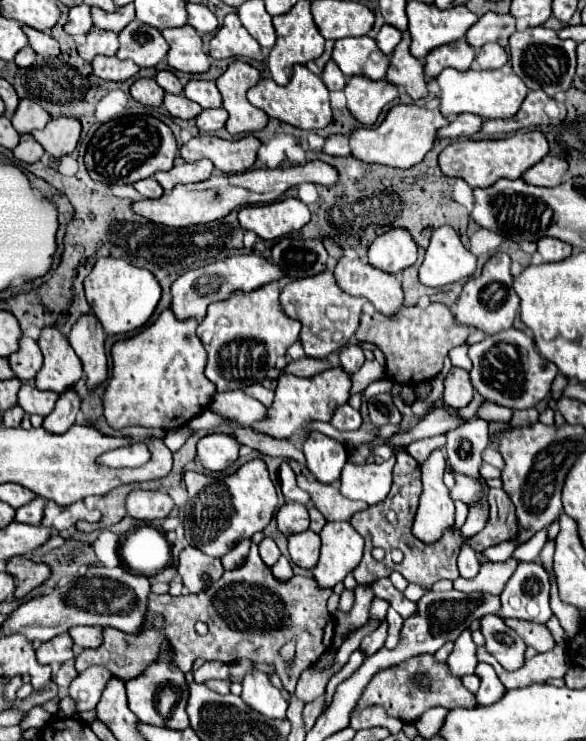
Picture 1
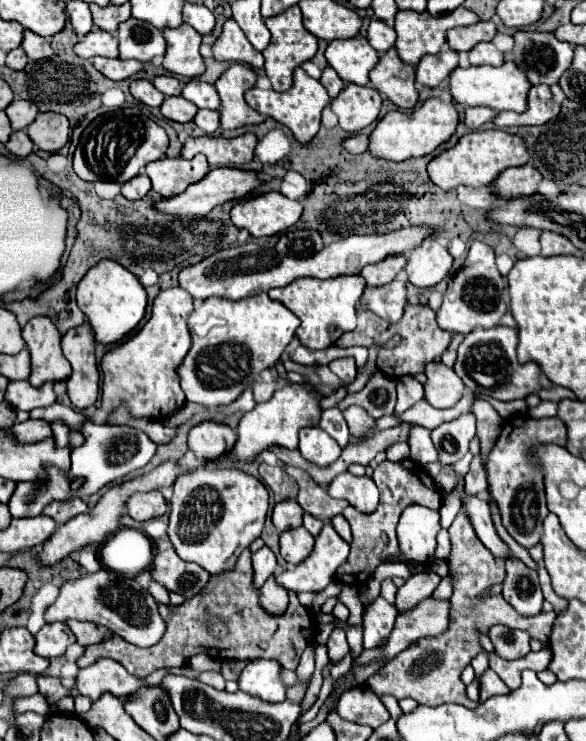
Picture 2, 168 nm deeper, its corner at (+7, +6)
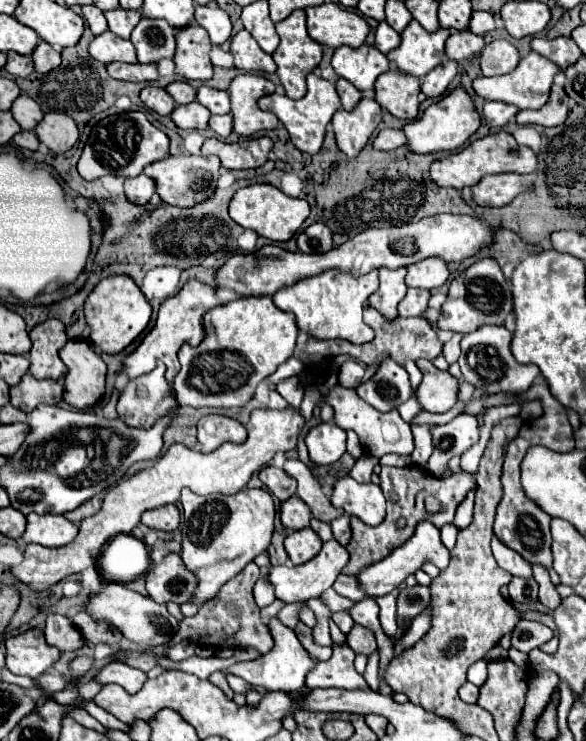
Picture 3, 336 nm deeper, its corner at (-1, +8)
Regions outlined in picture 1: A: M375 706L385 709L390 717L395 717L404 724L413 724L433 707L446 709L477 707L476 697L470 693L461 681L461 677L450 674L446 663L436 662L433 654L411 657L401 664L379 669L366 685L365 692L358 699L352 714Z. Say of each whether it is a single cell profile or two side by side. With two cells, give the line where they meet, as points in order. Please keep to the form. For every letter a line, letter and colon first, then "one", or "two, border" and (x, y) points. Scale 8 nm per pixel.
A: one

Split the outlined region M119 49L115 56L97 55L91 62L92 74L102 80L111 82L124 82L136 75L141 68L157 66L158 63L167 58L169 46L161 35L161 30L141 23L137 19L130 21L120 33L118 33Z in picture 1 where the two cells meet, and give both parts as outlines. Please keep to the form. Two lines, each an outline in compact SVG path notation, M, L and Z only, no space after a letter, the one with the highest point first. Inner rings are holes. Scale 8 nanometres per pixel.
M137 19L130 21L118 33L119 49L116 57L130 60L140 68L150 68L167 58L169 46L161 35L161 30L141 23Z
M97 55L91 62L92 74L102 80L124 82L139 72L140 67L130 60L121 60L116 56Z

